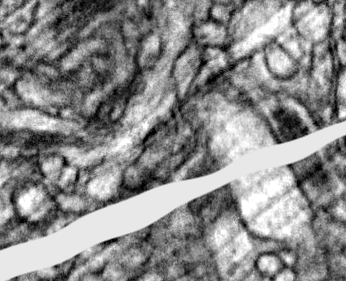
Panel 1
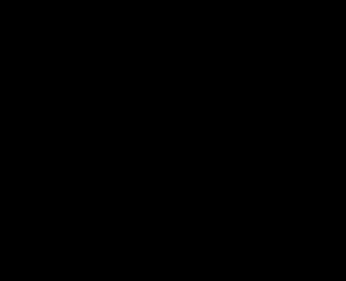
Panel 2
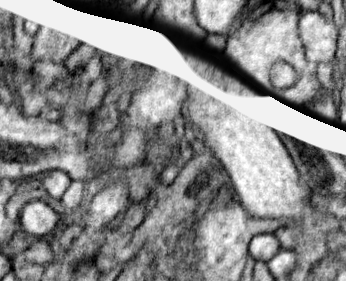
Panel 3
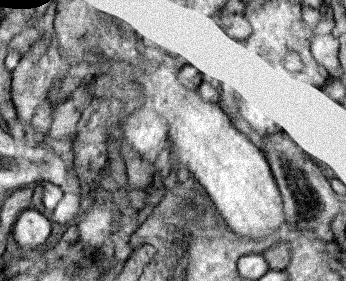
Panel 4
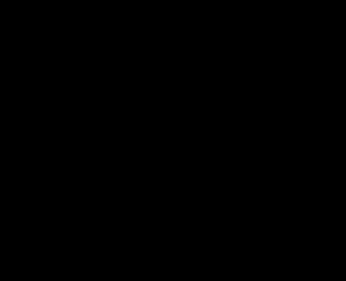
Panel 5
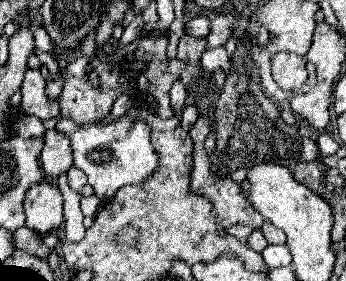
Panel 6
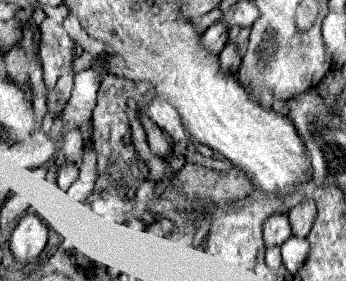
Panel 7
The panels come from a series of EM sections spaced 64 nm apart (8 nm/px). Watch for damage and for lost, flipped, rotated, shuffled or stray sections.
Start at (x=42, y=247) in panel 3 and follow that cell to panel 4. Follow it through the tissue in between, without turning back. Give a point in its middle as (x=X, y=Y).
(x=13, y=268)

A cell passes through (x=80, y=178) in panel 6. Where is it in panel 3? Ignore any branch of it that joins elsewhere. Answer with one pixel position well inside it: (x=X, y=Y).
(x=72, y=198)

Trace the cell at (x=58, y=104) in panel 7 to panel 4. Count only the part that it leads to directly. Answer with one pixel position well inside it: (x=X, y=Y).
(x=41, y=124)

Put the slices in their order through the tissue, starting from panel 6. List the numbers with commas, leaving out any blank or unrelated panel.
6, 1, 3, 4, 7

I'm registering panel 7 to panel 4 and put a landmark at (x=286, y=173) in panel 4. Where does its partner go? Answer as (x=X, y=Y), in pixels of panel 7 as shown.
(x=312, y=130)

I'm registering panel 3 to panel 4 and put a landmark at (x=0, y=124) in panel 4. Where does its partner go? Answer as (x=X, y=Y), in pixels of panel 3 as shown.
(x=15, y=101)

